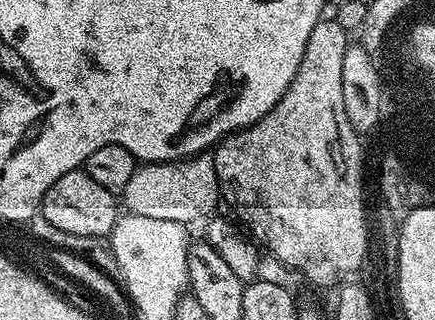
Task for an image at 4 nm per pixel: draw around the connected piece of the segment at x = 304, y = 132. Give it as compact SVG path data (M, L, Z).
M323 19L316 23L316 27L312 31L312 35L308 39L308 45L304 47L304 59L300 59L300 67L296 71L296 75L292 79L292 83L278 103L272 107L272 111L268 111L268 115L264 115L264 119L260 119L255 125L249 125L246 129L239 129L236 133L229 133L226 138L218 142L213 150L212 158L216 169L216 178L219 179L219 191L221 200L234 206L234 213L239 222L243 226L247 225L251 229L253 240L269 256L275 257L291 269L299 278L302 277L306 281L311 281L314 285L334 285L347 280L346 276L357 274L355 268L358 265L359 258L363 252L363 219L362 207L359 204L359 184L358 184L358 165L356 163L356 151L358 144L355 144L354 135L350 131L350 127L346 124L346 119L342 113L341 98L341 74L344 64L344 51L348 44L348 34L340 27L340 23L336 23L333 19Z

